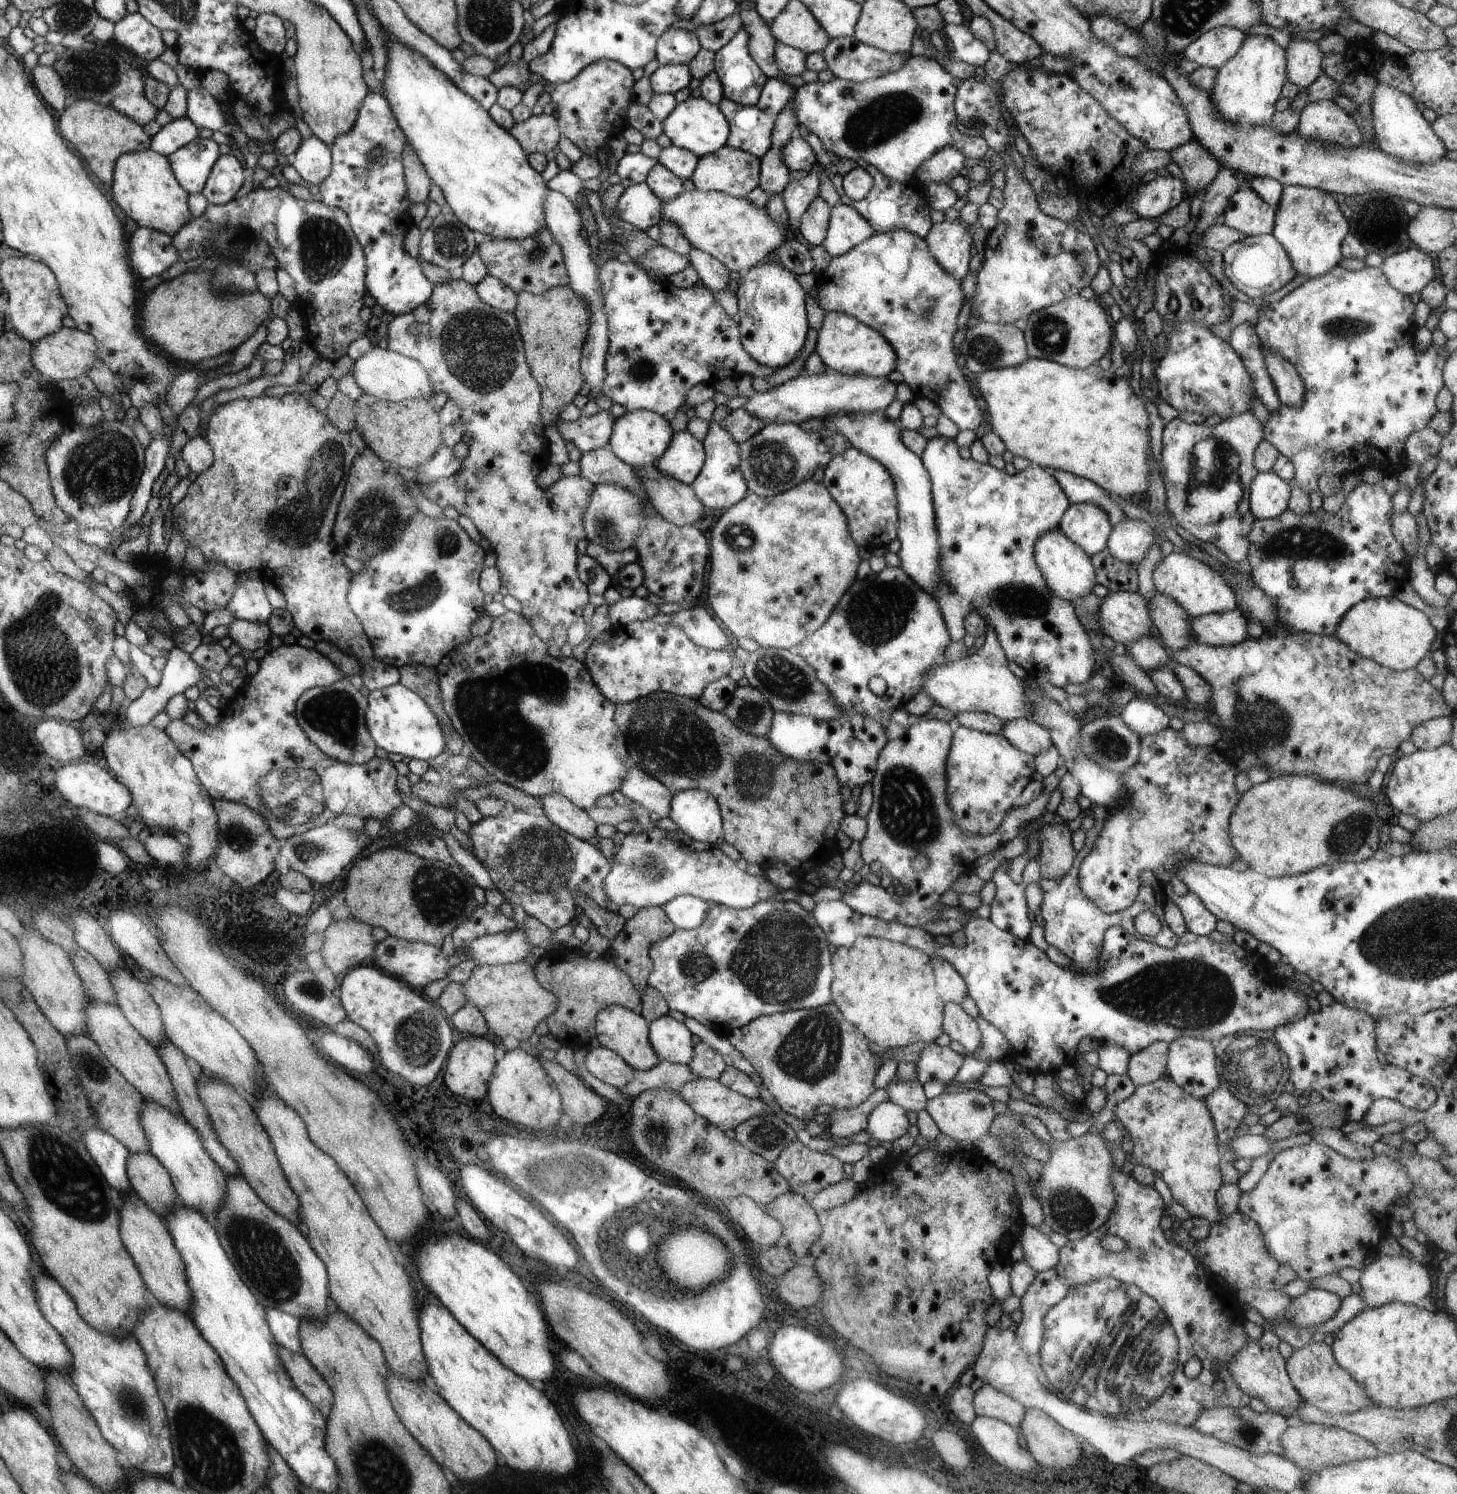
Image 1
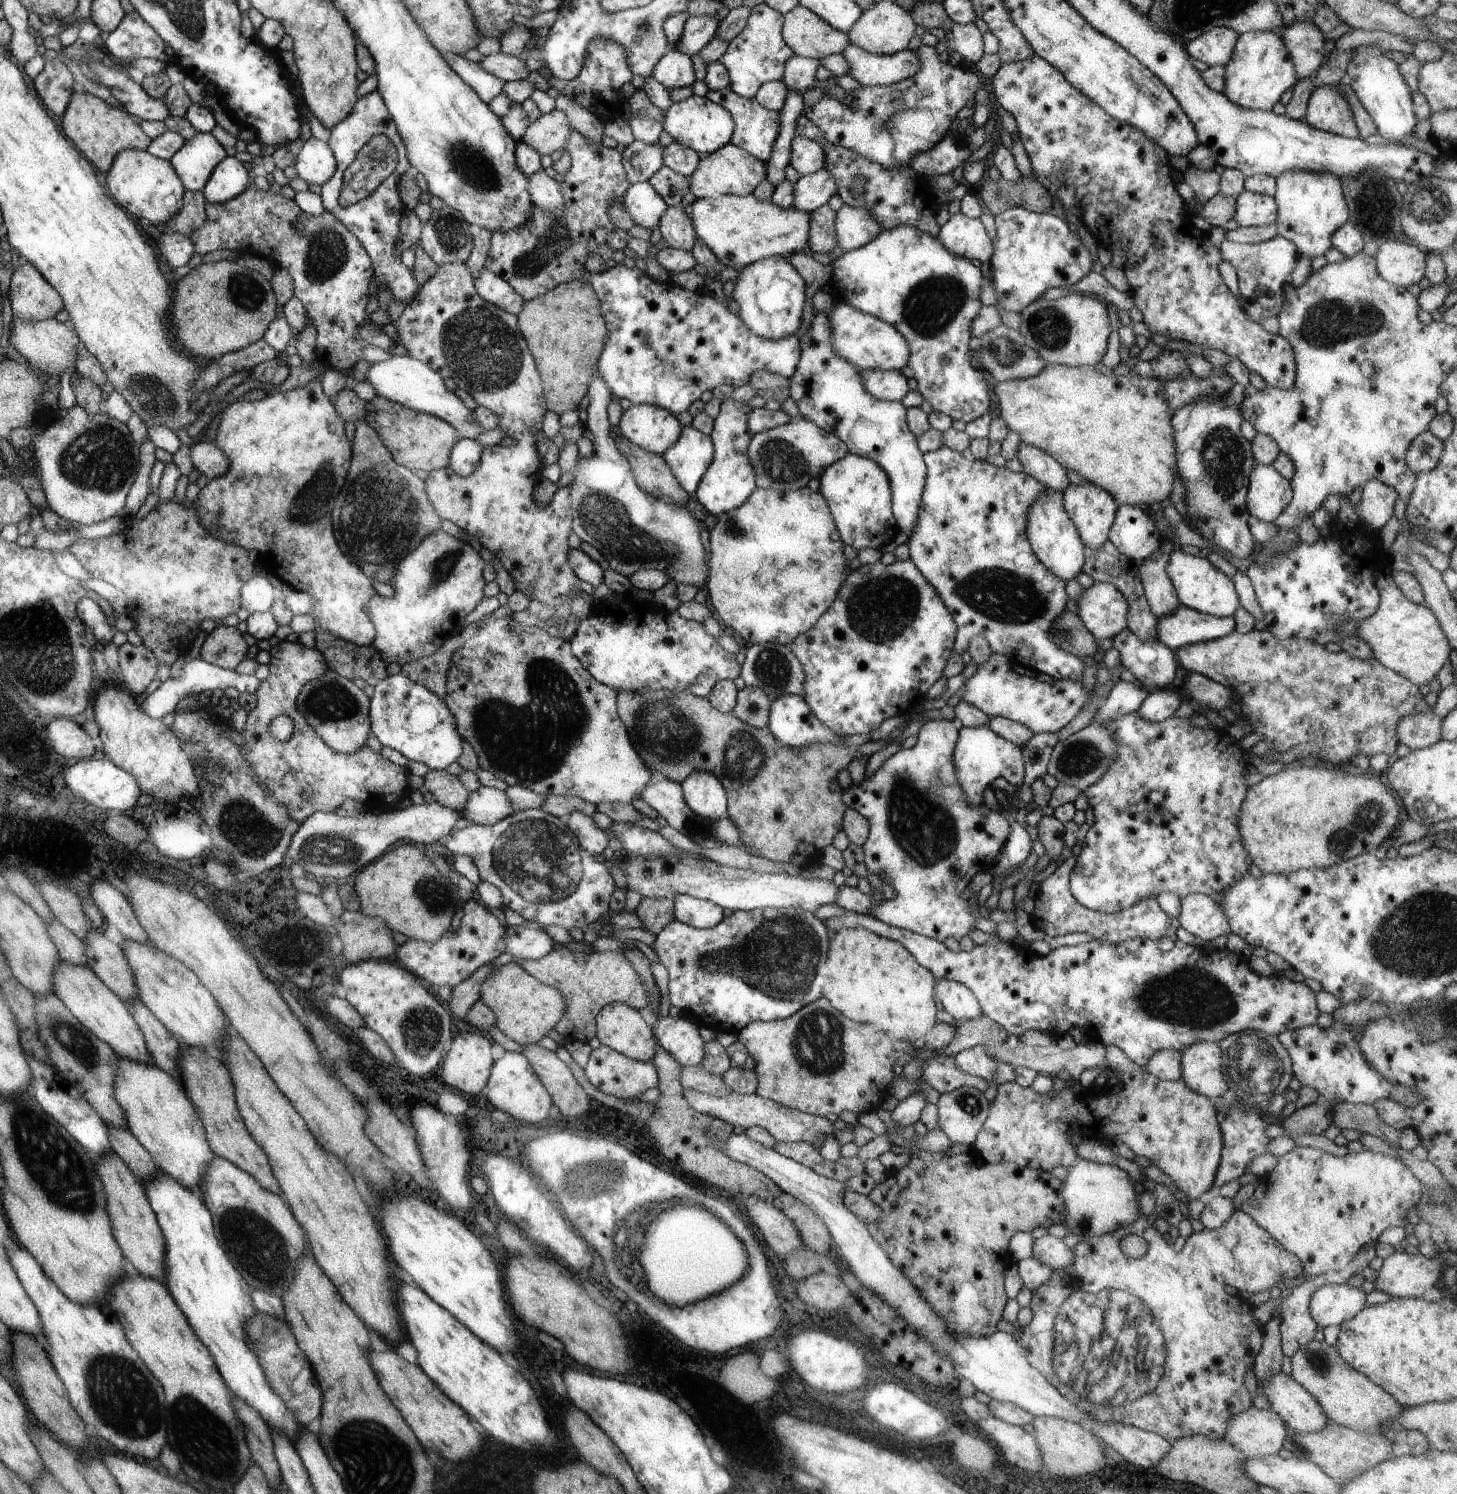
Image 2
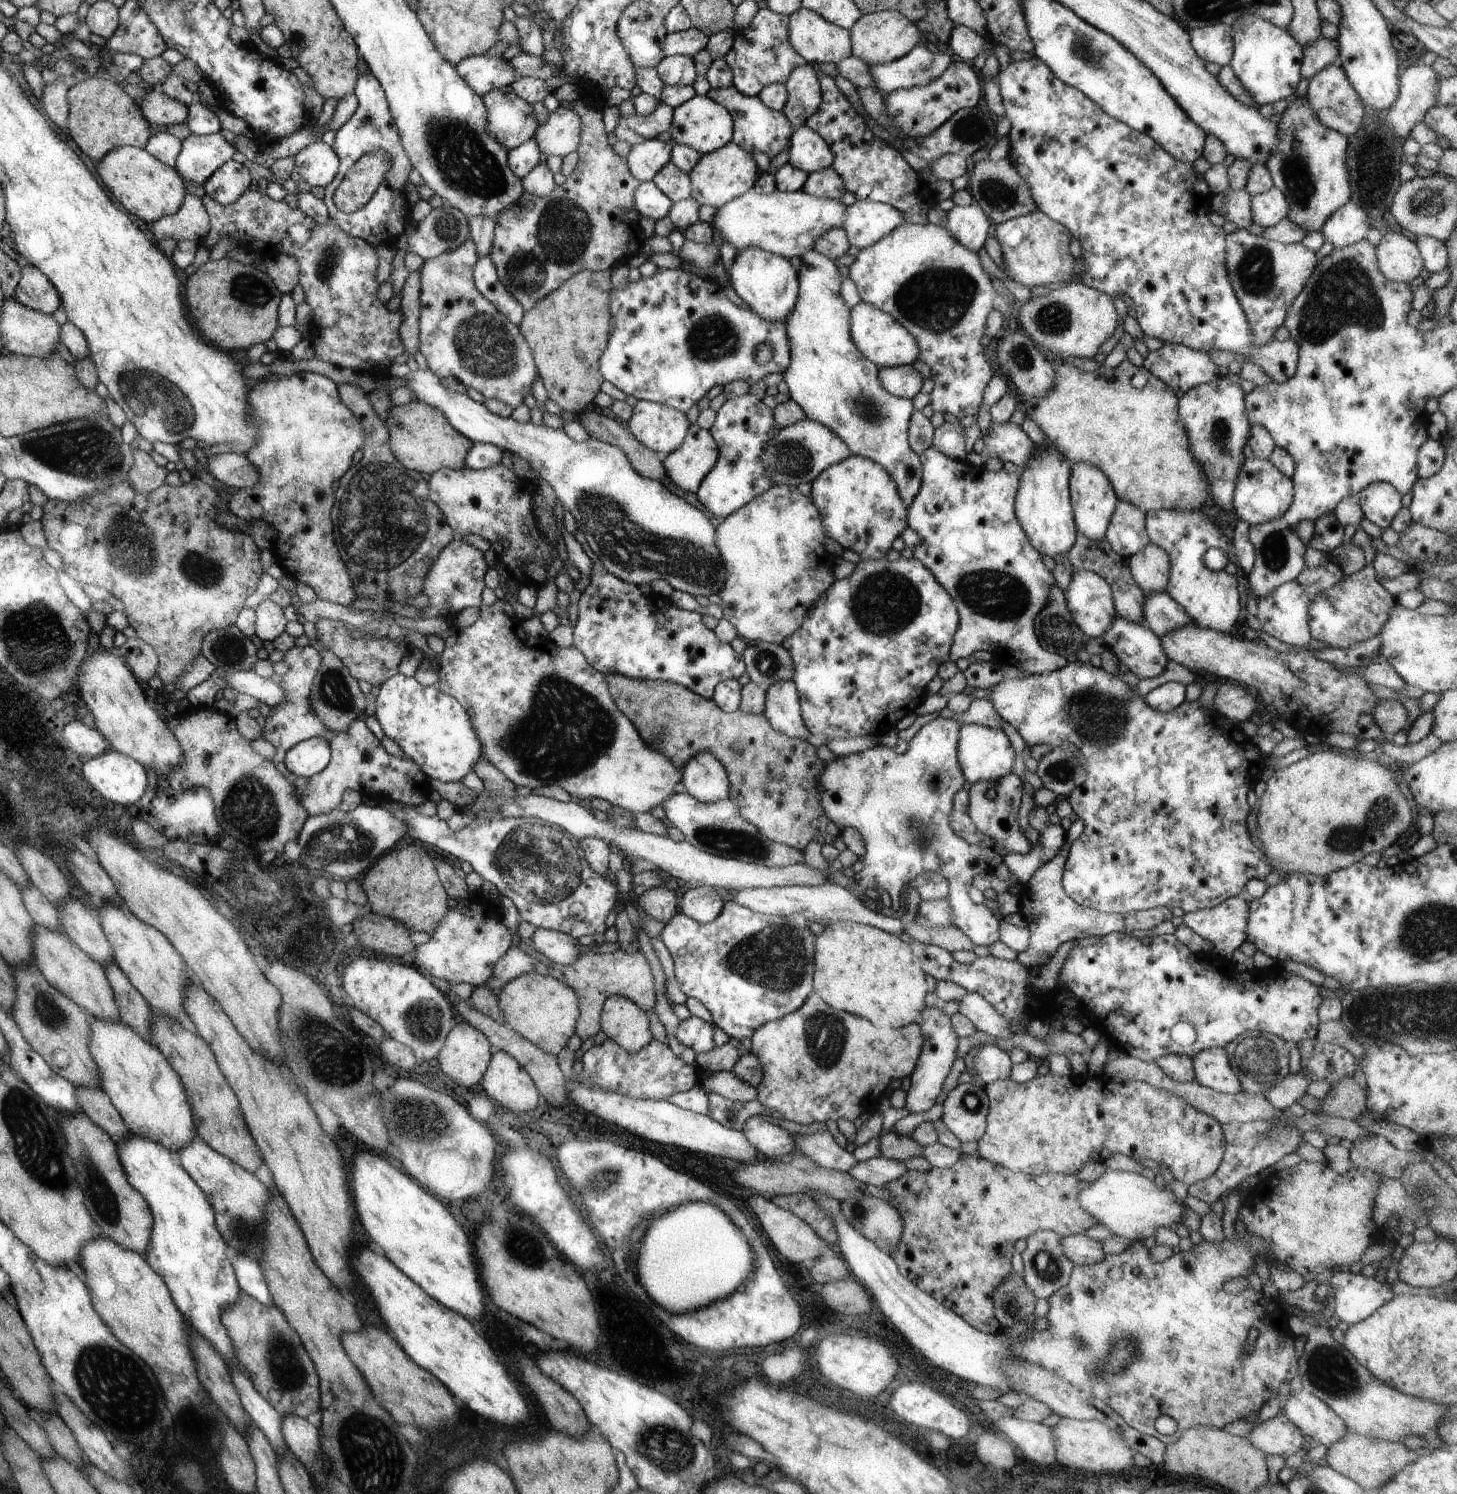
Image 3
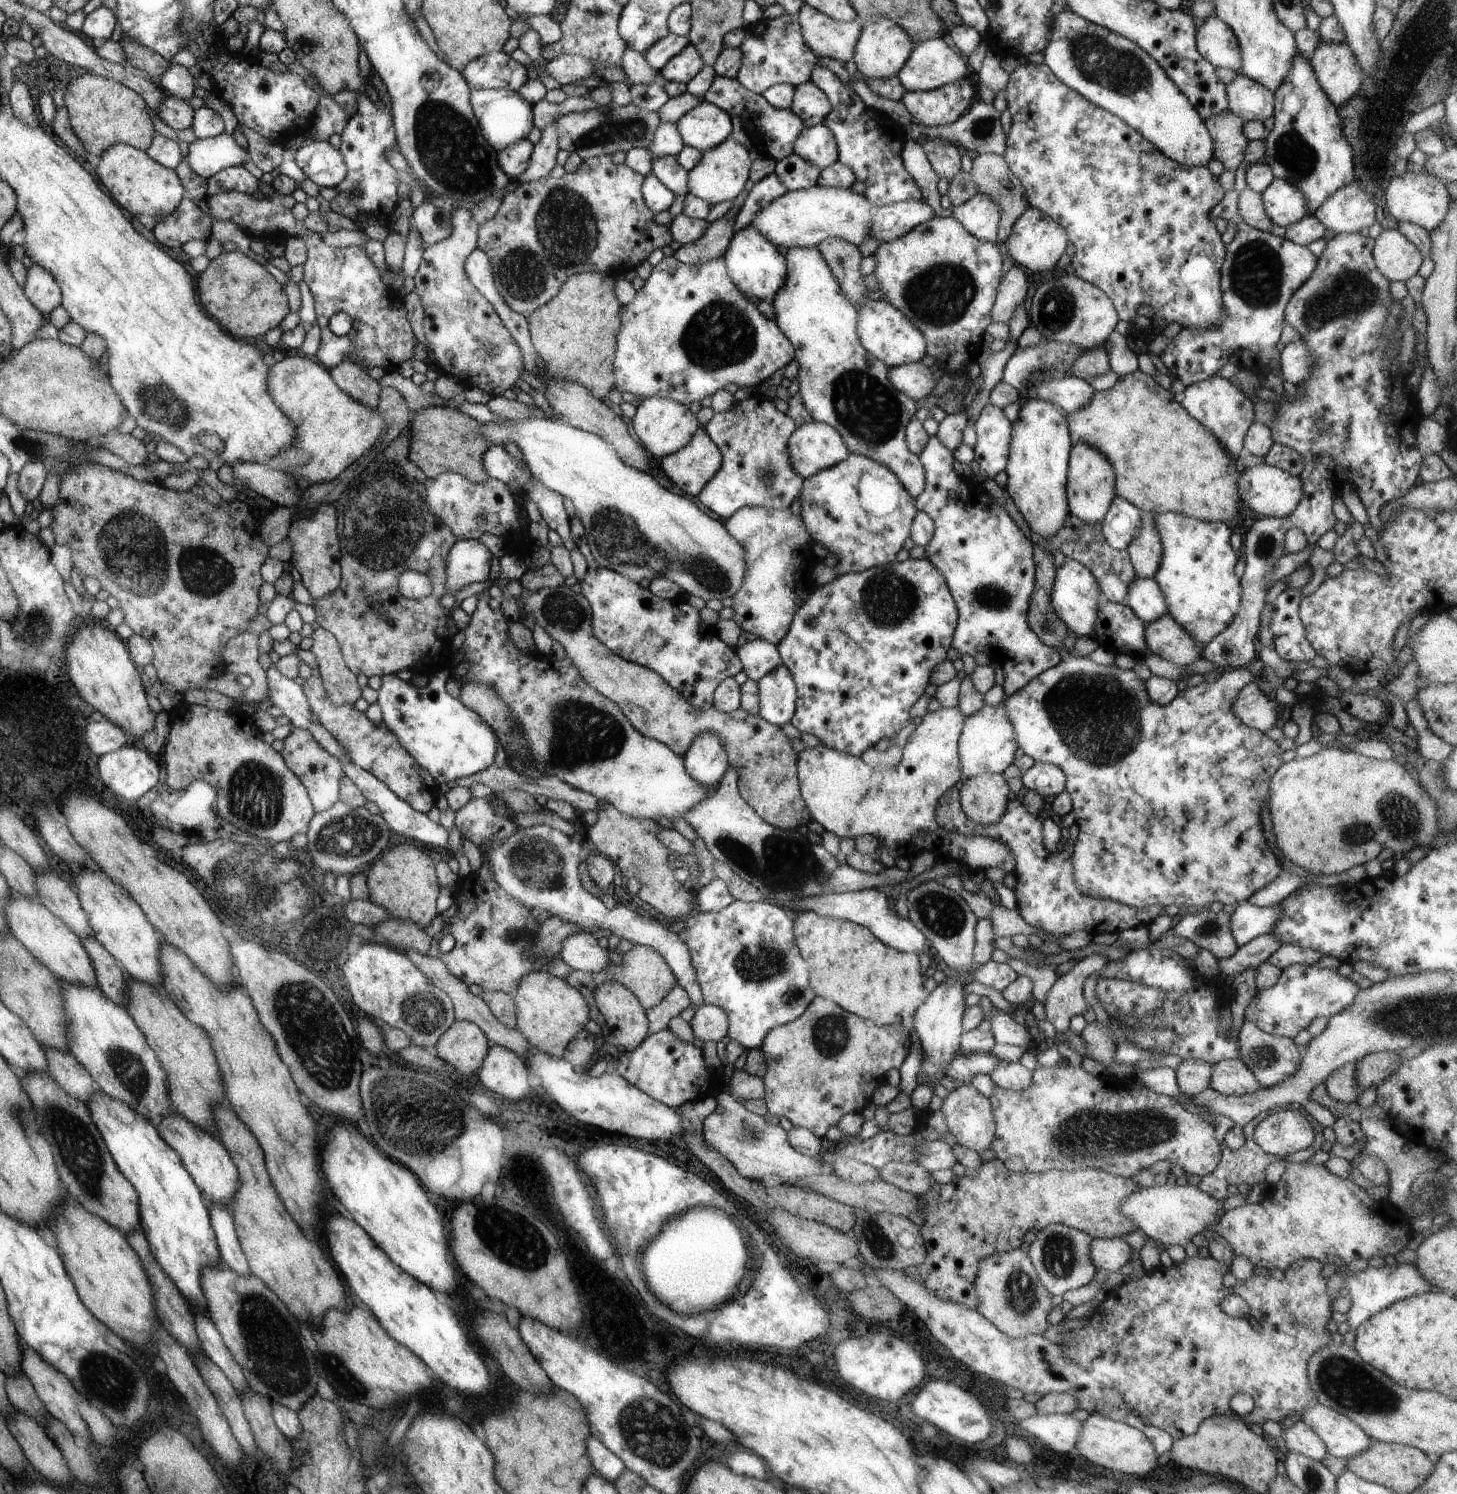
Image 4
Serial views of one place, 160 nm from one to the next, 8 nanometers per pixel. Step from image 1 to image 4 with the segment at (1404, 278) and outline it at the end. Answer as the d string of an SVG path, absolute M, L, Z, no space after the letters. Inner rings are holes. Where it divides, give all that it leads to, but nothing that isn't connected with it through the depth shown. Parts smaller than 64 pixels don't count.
M1382 229L1372 256L1378 270L1390 281L1406 282L1418 273L1423 254L1398 229Z

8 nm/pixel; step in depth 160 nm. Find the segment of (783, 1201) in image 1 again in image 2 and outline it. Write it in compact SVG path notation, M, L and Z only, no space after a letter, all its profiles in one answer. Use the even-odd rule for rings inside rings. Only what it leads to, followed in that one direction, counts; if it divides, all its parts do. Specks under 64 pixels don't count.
M781 1193L772 1204L796 1225L806 1247L821 1256L833 1248L828 1227L820 1216L803 1202L796 1200L791 1194Z

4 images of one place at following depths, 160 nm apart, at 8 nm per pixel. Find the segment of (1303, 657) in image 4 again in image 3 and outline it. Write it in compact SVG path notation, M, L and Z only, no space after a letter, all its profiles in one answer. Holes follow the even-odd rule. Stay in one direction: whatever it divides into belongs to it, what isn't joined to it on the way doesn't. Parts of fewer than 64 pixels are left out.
M1329 560L1320 568L1306 569L1287 583L1281 584L1273 590L1267 597L1258 601L1259 613L1257 618L1263 625L1263 630L1269 636L1290 644L1290 646L1300 646L1306 649L1311 639L1311 632L1308 626L1308 609L1311 600L1321 592L1336 586L1344 577L1342 567L1334 561Z

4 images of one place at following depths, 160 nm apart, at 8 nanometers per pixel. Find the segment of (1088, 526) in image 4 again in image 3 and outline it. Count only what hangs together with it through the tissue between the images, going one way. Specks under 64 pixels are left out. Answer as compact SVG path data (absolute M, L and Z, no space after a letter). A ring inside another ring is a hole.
M1078 532L1074 544L1067 552L1067 558L1073 569L1084 569L1099 574L1110 585L1117 616L1133 620L1134 622L1142 622L1142 609L1146 593L1133 579L1133 574L1129 567L1129 559L1125 559L1120 554L1115 553L1106 538L1095 541Z

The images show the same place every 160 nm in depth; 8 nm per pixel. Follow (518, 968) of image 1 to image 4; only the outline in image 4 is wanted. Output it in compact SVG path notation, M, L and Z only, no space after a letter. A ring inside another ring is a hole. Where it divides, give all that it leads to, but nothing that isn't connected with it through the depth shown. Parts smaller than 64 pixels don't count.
M544 971L522 978L513 999L517 1006L517 1029L532 1047L545 1050L556 1058L563 1056L570 1040L590 1018L584 994L566 980Z

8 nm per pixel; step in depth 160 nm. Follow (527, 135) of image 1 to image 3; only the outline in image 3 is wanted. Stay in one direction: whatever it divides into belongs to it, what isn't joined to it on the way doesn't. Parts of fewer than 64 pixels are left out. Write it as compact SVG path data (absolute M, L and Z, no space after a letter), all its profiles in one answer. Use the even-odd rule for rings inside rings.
M560 106L551 112L544 124L536 129L534 138L540 150L550 155L566 156L579 147L581 141L581 118L568 108Z

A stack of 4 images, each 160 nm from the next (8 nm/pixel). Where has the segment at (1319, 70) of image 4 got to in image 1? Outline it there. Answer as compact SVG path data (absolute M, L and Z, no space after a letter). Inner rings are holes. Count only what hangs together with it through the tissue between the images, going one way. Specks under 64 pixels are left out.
M1320 100L1308 103L1299 115L1299 124L1296 132L1306 140L1320 140L1324 144L1344 146L1344 148L1363 147L1362 132L1355 125L1353 114L1346 113L1333 100Z

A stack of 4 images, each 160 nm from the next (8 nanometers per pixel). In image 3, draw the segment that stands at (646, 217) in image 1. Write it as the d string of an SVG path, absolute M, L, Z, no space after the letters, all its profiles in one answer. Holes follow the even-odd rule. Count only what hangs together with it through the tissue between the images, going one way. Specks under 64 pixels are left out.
M642 181L635 190L634 202L640 216L658 220L667 216L674 206L673 200L652 181Z

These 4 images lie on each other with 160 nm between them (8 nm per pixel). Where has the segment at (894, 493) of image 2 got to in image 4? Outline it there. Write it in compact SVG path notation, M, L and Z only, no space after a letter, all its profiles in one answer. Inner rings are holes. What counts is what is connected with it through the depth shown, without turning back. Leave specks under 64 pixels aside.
M792 247L786 252L785 259L787 262L788 274L785 278L784 286L781 286L780 290L776 291L776 296L772 299L773 307L775 308L774 319L784 336L788 338L794 347L795 357L797 358L797 363L799 364L799 393L801 394L804 404L813 416L814 421L829 424L840 433L840 436L844 439L847 449L851 453L867 456L868 458L887 466L900 479L900 482L904 485L904 488L908 491L908 494L916 498L925 489L925 472L922 463L920 462L919 455L914 454L908 448L905 439L905 430L907 424L915 417L914 413L918 410L919 404L916 404L914 399L911 399L907 394L898 392L898 390L892 386L892 383L888 378L889 367L887 367L879 358L876 358L876 356L870 354L860 342L857 331L858 310L856 310L855 306L850 304L850 301L846 300L846 297L842 295L838 281L834 278L828 263L824 260L822 253L817 249L817 247Z

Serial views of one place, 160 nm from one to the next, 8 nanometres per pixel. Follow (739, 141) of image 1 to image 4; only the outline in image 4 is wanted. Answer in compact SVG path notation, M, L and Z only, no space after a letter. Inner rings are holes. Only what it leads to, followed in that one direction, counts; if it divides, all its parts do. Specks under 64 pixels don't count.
M716 75L711 87L703 97L706 101L722 107L728 114L739 116L745 130L756 134L756 145L766 151L775 161L782 160L784 157L794 153L794 143L798 136L800 136L802 129L806 128L802 119L792 113L790 109L777 109L770 106L761 93L748 90L740 84L740 81L736 77L728 78Z

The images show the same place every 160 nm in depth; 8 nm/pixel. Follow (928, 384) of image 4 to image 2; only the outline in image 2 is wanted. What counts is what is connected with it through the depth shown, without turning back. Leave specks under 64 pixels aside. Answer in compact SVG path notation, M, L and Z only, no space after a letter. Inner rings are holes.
M860 370L864 390L878 400L900 401L908 392L908 379L901 371Z

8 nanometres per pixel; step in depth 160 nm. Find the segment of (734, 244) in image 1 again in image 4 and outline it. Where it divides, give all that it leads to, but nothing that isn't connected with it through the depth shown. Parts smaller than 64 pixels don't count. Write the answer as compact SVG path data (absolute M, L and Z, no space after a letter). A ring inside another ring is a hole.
M818 184L808 189L785 192L768 206L755 214L751 225L756 227L776 246L817 247L825 238L838 237L857 247L869 239L871 218L877 209L864 193L855 192L852 187L823 187Z

